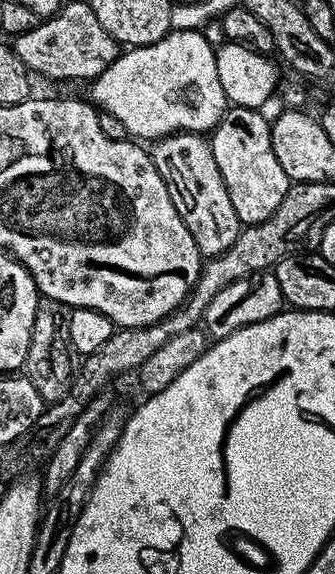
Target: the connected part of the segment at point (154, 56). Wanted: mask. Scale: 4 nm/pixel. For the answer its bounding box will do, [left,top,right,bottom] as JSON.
[90,29,229,141]

